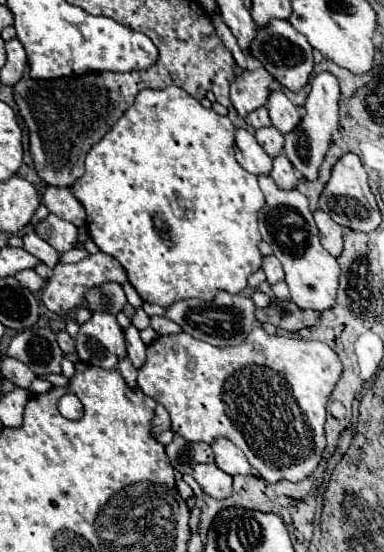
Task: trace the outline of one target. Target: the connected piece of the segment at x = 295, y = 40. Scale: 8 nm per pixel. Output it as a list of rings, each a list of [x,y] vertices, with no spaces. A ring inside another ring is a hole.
[[[272,19],[268,25],[258,27],[256,37],[250,43],[250,55],[286,89],[290,91],[300,91],[312,73],[314,61],[312,61],[312,45],[308,39],[298,33],[288,21]]]

